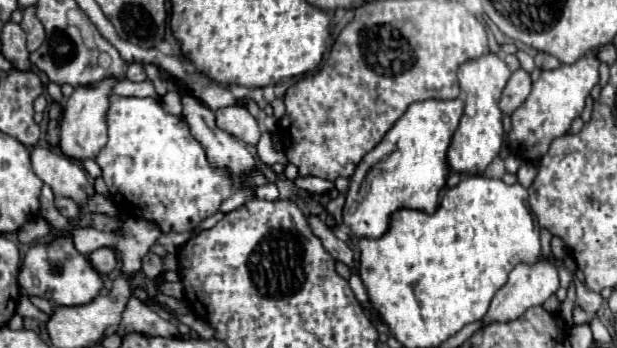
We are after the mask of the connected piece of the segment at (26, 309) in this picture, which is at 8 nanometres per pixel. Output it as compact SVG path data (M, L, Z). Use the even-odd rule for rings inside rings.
M22 296L19 299L16 313L23 318L28 317L37 319L41 323L46 323L49 320L49 315L37 309L27 296Z

